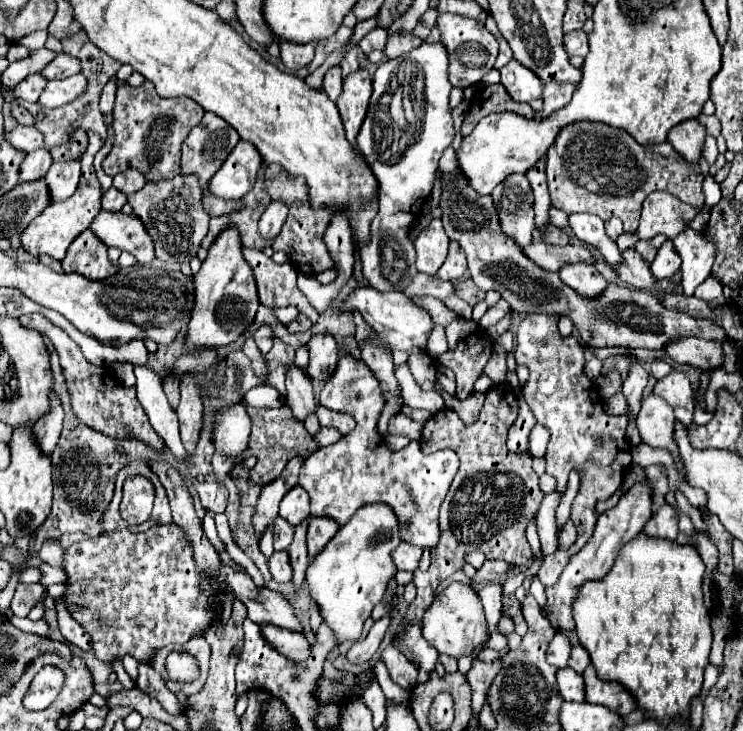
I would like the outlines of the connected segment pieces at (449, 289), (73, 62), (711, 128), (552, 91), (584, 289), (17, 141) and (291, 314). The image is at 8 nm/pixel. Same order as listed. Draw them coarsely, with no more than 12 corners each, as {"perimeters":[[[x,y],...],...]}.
{"perimeters":[[[416,274],[406,296],[446,300],[456,288],[436,276]],[[62,52],[42,70],[48,80],[82,72],[80,60]],[[702,112],[698,120],[706,126],[710,136],[720,134],[720,120],[714,114]],[[548,82],[540,116],[564,108],[576,86],[572,82]],[[564,264],[558,274],[584,298],[596,298],[606,280],[596,268]],[[16,126],[6,140],[24,152],[44,146],[34,126]],[[294,306],[276,308],[276,318],[284,324],[300,314]]]}

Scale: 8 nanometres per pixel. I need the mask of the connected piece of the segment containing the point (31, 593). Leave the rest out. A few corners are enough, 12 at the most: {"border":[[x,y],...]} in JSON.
{"border":[[18,584],[12,598],[12,612],[28,616],[38,604],[44,586]]}

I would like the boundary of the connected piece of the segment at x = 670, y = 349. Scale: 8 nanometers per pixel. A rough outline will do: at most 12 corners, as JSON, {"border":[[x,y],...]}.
{"border":[[698,336],[664,346],[674,362],[700,370],[722,366],[720,342]]}

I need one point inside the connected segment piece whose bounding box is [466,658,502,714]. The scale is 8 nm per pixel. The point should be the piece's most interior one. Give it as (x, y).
(481, 675)

